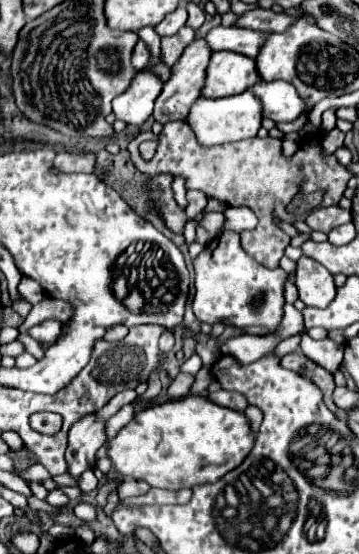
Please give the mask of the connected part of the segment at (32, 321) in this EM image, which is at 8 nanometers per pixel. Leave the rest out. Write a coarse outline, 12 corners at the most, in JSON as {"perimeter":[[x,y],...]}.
{"perimeter":[[46,297],[36,303],[18,331],[46,319],[68,323],[74,309],[68,301]]}

